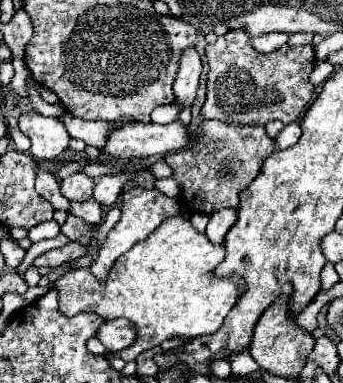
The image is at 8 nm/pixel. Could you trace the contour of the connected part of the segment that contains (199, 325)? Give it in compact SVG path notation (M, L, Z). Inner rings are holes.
M170 217L150 233L144 241L138 241L130 251L116 259L108 273L108 283L102 285L88 267L70 269L54 281L58 291L58 309L66 317L74 317L82 311L94 311L104 319L126 317L136 325L136 343L116 357L134 361L142 351L160 345L166 339L194 339L210 335L220 329L224 317L236 305L246 289L246 281L240 275L216 277L214 269L224 259L224 245L214 245L192 223L182 217Z

